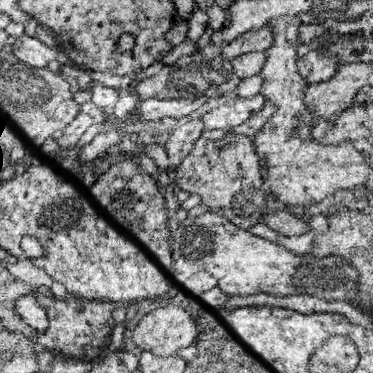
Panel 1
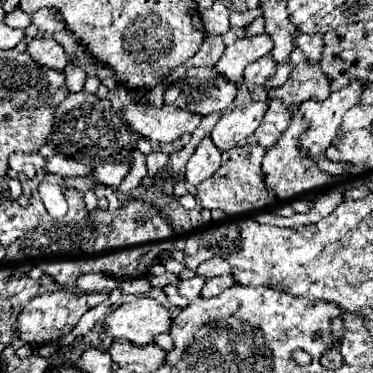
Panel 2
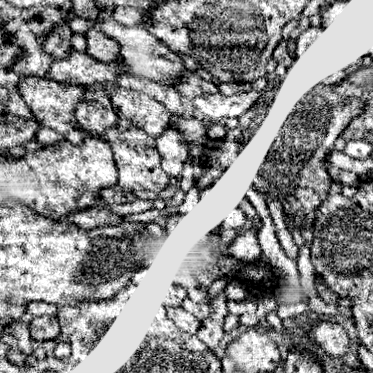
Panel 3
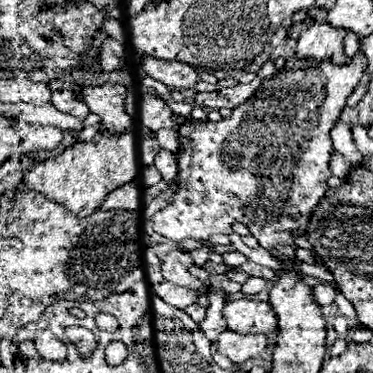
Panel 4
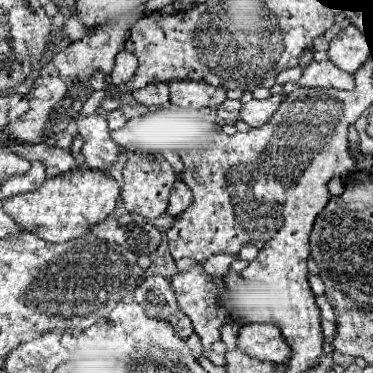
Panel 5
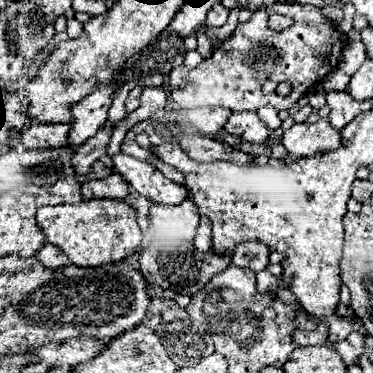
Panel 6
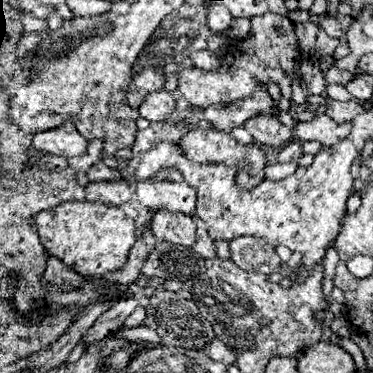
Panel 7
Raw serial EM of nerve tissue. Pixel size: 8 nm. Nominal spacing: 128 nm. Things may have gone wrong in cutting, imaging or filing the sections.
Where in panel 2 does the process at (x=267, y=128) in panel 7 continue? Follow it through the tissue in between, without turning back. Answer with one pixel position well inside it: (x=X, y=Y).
(x=233, y=60)

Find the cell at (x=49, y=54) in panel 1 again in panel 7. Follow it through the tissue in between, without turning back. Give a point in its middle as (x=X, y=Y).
(x=341, y=112)

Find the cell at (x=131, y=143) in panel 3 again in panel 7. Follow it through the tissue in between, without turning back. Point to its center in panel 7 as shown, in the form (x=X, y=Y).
(x=170, y=227)

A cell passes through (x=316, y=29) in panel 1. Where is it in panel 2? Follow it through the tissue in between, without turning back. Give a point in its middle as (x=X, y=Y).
(x=311, y=45)

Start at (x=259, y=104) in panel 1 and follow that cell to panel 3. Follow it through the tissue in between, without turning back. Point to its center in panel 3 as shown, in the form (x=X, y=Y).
(x=143, y=110)

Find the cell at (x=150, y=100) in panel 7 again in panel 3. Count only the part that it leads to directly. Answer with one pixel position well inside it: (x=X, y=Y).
(x=103, y=49)

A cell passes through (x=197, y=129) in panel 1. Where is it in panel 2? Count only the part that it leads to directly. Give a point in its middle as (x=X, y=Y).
(x=206, y=160)

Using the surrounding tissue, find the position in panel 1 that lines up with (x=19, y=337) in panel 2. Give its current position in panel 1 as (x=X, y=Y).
(x=47, y=336)

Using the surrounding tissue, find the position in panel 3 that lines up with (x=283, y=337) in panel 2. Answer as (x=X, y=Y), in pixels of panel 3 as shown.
(x=77, y=334)

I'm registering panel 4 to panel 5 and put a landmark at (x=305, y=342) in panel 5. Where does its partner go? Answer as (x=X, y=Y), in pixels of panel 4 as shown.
(x=308, y=319)

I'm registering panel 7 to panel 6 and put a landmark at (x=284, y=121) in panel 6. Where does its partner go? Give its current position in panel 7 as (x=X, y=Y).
(x=286, y=115)

